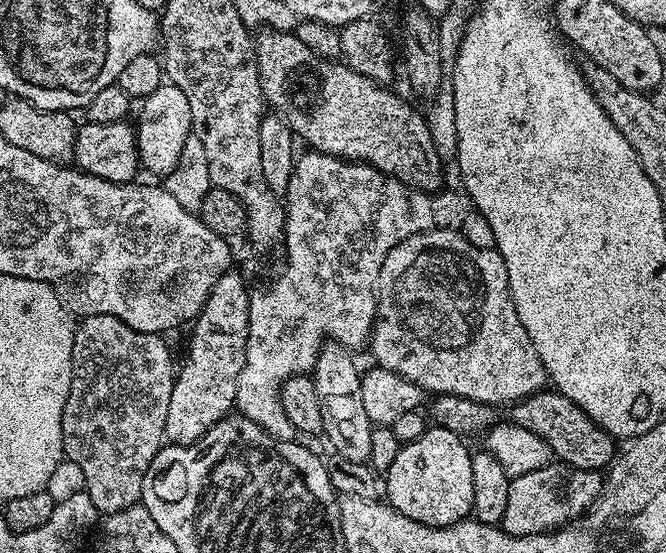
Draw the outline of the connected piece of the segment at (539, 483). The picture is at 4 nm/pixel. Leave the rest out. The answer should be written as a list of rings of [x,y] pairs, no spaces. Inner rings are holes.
[[[559,462],[542,466],[542,470],[517,476],[510,486],[510,499],[506,501],[502,527],[512,536],[533,536],[539,532],[563,528],[592,507],[592,503],[600,496],[601,487],[600,472],[571,468],[569,464]]]

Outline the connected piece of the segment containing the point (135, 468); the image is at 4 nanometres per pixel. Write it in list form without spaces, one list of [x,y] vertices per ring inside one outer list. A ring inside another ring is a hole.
[[[106,314],[85,316],[76,324],[74,350],[72,351],[70,394],[66,398],[66,406],[62,410],[62,442],[64,443],[65,457],[78,462],[78,467],[82,469],[84,491],[90,494],[90,502],[94,502],[97,513],[111,514],[121,512],[127,508],[137,507],[141,503],[140,495],[142,494],[146,470],[150,470],[150,462],[160,453],[160,449],[165,447],[164,427],[166,426],[166,410],[170,410],[174,364],[172,368],[172,352],[164,345],[164,340],[163,335],[155,332],[139,332],[130,326],[126,326],[126,322]]]

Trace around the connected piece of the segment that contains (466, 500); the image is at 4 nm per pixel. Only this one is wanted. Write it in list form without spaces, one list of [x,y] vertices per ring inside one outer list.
[[[429,427],[414,442],[401,447],[386,474],[386,500],[393,508],[431,528],[445,528],[472,516],[474,474],[472,452],[455,432]]]

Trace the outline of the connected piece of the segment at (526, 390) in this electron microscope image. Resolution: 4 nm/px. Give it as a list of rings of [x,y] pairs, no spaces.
[[[440,227],[414,234],[386,254],[376,293],[378,315],[370,337],[373,361],[414,382],[425,393],[461,396],[493,406],[508,406],[533,396],[545,387],[544,367],[514,310],[504,259],[493,249],[470,246],[455,227]]]

